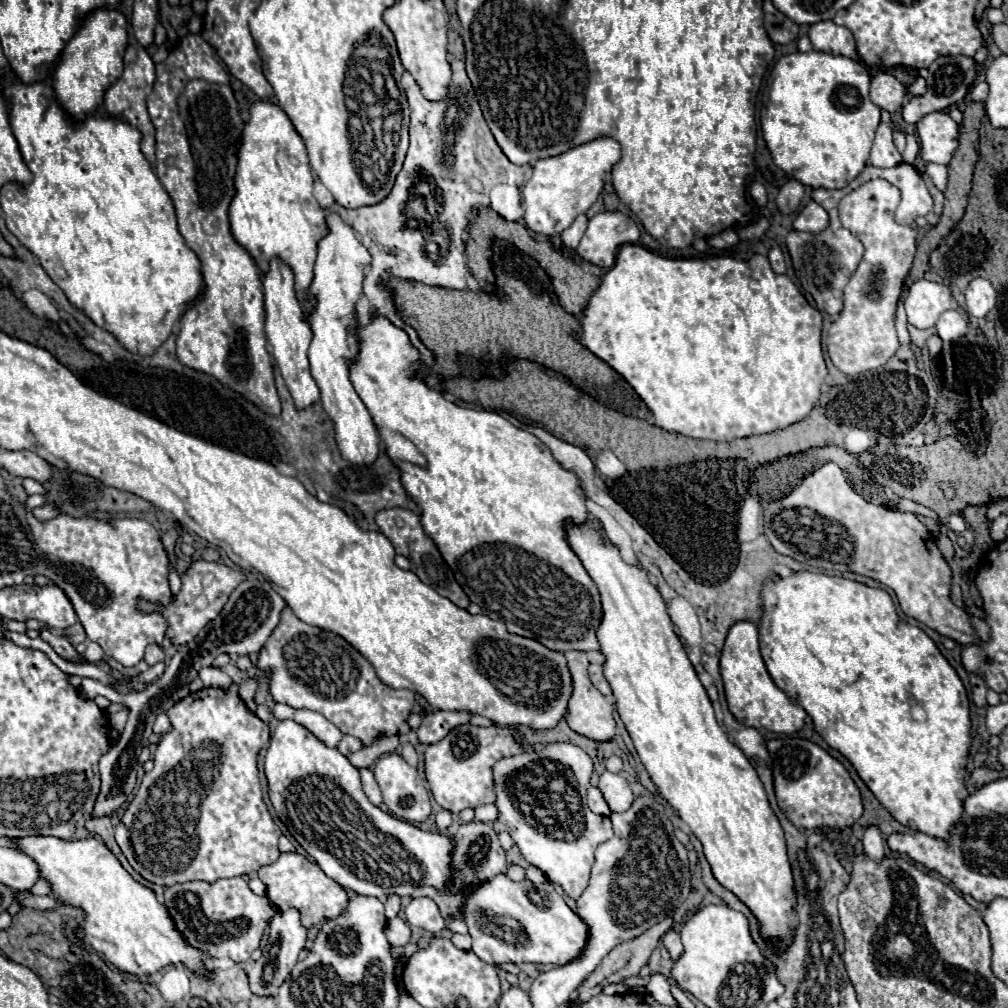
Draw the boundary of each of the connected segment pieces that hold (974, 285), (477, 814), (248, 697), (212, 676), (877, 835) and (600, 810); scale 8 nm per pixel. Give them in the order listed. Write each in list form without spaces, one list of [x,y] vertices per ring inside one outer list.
[[[976,278],[970,282],[970,286],[966,288],[966,308],[968,314],[974,318],[984,318],[996,304],[996,290],[994,286],[984,280],[984,278]]]
[[[482,804],[474,808],[474,818],[480,822],[494,822],[496,820],[496,806],[494,804]]]
[[[246,680],[242,686],[240,686],[240,698],[244,700],[244,704],[254,712],[256,704],[254,704],[254,692],[256,692],[256,686],[258,686],[258,680]]]
[[[213,666],[202,668],[198,672],[198,675],[205,688],[214,687],[226,689],[233,683],[232,679],[225,672]]]
[[[876,826],[868,828],[868,830],[864,832],[862,842],[864,842],[864,852],[866,852],[866,856],[868,856],[870,860],[874,860],[876,864],[880,864],[880,862],[884,860],[884,846],[886,846],[886,840],[882,838],[882,832],[880,832]]]
[[[596,786],[588,788],[588,806],[596,814],[602,814],[602,816],[610,816],[612,814],[608,804],[606,804],[606,800],[604,800],[604,796],[602,796],[602,792]]]

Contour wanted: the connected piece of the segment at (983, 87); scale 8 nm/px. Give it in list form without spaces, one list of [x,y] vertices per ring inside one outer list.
[[[976,82],[970,90],[970,96],[974,102],[986,102],[986,96],[988,96],[988,84],[986,82]]]

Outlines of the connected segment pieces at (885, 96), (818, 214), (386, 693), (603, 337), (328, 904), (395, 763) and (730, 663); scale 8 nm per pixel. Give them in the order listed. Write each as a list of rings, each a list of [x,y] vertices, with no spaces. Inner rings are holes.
[[[876,74],[872,78],[872,86],[870,86],[870,100],[882,108],[888,110],[890,114],[900,110],[902,100],[904,100],[904,86],[892,76],[892,74]]]
[[[810,202],[794,220],[794,230],[802,230],[802,232],[822,232],[826,226],[828,226],[830,218],[828,218],[828,212],[816,204],[816,202]]]
[[[288,606],[280,612],[280,622],[262,646],[256,666],[270,672],[268,686],[274,702],[320,712],[342,734],[362,740],[362,746],[370,746],[380,736],[396,736],[416,702],[410,690],[394,690],[380,682],[368,660],[344,638],[302,622]]]
[[[626,244],[626,248],[620,248],[618,252],[618,264],[614,264],[614,268],[602,278],[600,288],[594,292],[588,306],[584,308],[582,330],[576,336],[590,352],[594,352],[598,358],[608,362],[618,374],[624,376],[624,380],[638,392],[638,396],[652,410],[656,426],[690,438],[730,442],[736,438],[768,434],[786,428],[810,414],[810,410],[816,406],[820,398],[820,386],[828,374],[820,346],[820,332],[822,332],[820,312],[808,304],[808,300],[800,294],[796,284],[786,274],[776,274],[770,268],[766,256],[752,256],[750,260],[736,260],[730,256],[712,256],[706,260],[700,258],[670,260],[642,248],[640,244]]]
[[[286,852],[280,854],[280,858],[268,866],[262,866],[258,870],[260,880],[266,884],[266,896],[270,898],[270,902],[278,908],[278,910],[290,910],[296,908],[302,916],[302,924],[304,928],[312,928],[316,924],[320,924],[322,920],[328,918],[336,918],[340,916],[346,906],[348,906],[348,890],[344,886],[340,886],[336,880],[328,878],[320,866],[312,860],[308,860],[306,856],[298,854],[298,852]]]
[[[386,754],[374,764],[374,778],[382,790],[384,804],[388,810],[406,822],[426,822],[432,814],[430,810],[430,798],[426,790],[426,780],[418,774],[416,768],[412,768],[400,754]]]
[[[736,622],[726,638],[722,658],[720,658],[720,672],[724,680],[724,692],[728,700],[728,708],[738,722],[744,726],[756,728],[760,732],[770,730],[776,734],[792,734],[804,726],[806,712],[800,708],[798,702],[788,698],[770,678],[764,660],[760,656],[758,646],[758,628],[752,622]]]

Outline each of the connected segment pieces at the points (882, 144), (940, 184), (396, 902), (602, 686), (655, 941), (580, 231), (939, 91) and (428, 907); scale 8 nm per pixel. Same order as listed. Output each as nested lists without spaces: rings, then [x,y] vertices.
[[[880,124],[876,130],[872,152],[870,152],[870,164],[878,168],[890,168],[900,162],[902,162],[902,156],[892,142],[892,128],[888,124]]]
[[[926,164],[926,174],[932,178],[936,188],[944,192],[944,188],[946,188],[946,166],[942,166],[942,164]]]
[[[396,894],[388,896],[384,908],[386,908],[386,918],[394,918],[394,916],[398,916],[398,912],[402,910],[402,898],[396,896]]]
[[[590,664],[588,672],[590,672],[590,680],[592,680],[592,684],[594,684],[604,696],[610,698],[610,696],[612,696],[612,690],[610,690],[608,680],[606,680],[604,674],[602,674],[602,666],[600,666],[600,664]]]
[[[668,916],[660,924],[646,930],[644,934],[612,948],[612,952],[608,952],[608,956],[604,956],[604,960],[600,962],[596,972],[592,976],[588,976],[584,980],[584,984],[580,986],[578,1002],[590,1000],[606,984],[620,982],[620,978],[628,978],[628,976],[638,974],[640,968],[646,966],[652,950],[660,944],[660,938],[672,928],[672,922],[674,922],[674,918]]]
[[[578,216],[576,218],[576,222],[568,228],[568,230],[564,230],[562,234],[560,234],[560,238],[562,238],[562,244],[566,246],[566,248],[576,248],[578,246],[578,242],[580,242],[580,238],[584,236],[584,230],[586,230],[586,224],[588,224],[588,218],[586,216]]]
[[[942,56],[942,58],[934,60],[928,66],[926,94],[910,98],[908,104],[902,106],[902,118],[906,122],[918,122],[922,116],[926,116],[930,112],[946,110],[948,106],[960,102],[968,94],[968,88],[972,86],[974,78],[976,78],[976,62],[974,62],[974,58],[968,58],[968,56]]]
[[[412,898],[406,908],[406,922],[418,928],[424,928],[432,934],[440,934],[444,930],[444,918],[440,916],[440,910],[436,908],[434,900],[428,898]]]

